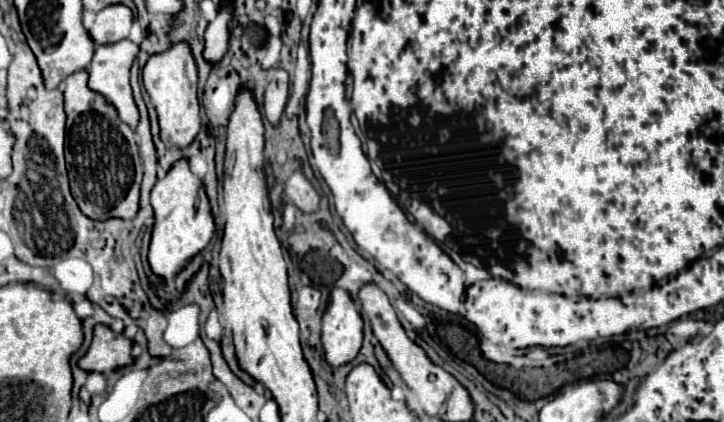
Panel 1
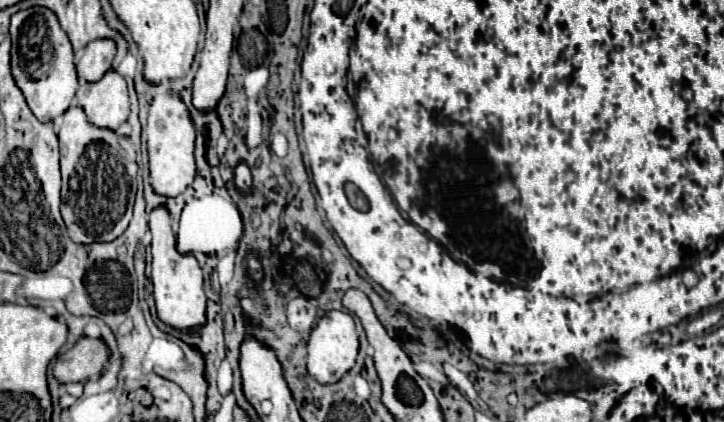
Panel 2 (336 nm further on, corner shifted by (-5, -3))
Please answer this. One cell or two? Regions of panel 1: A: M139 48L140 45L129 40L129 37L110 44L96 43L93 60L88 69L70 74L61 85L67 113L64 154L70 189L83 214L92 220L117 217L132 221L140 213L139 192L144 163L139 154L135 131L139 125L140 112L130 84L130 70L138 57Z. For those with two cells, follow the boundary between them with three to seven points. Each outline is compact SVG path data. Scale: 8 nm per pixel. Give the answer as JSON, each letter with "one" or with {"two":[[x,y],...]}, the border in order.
{"A":{"two":[[88,69],[87,84],[96,91],[99,91],[115,108],[120,118],[134,130]]}}

